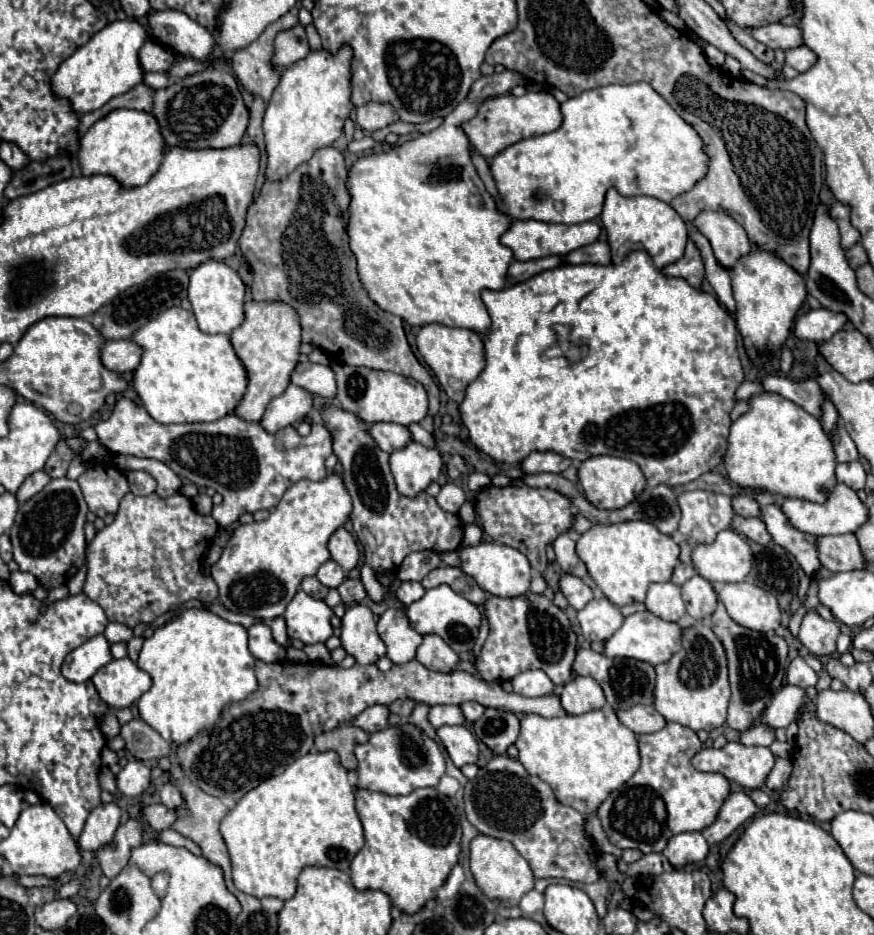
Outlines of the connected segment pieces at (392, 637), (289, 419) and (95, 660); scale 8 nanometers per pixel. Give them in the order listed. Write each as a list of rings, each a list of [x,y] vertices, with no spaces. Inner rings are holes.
[[[387,609],[377,623],[377,631],[387,645],[387,657],[395,665],[411,661],[423,641],[423,637],[411,629],[403,609]]]
[[[289,385],[285,389],[283,395],[275,397],[263,417],[261,417],[261,427],[267,431],[267,433],[277,433],[289,425],[295,425],[299,421],[303,421],[307,417],[307,413],[311,411],[313,407],[313,399],[311,399],[311,393],[307,393],[305,389],[297,387],[297,385]]]
[[[97,635],[71,651],[71,663],[67,665],[63,675],[73,683],[83,683],[91,679],[93,673],[105,667],[111,659],[113,657],[107,639],[103,635]]]

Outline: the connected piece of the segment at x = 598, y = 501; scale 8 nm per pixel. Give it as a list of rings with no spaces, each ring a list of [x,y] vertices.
[[[597,455],[597,457],[589,457],[587,461],[583,461],[579,465],[579,483],[583,487],[585,497],[597,509],[621,509],[633,503],[647,485],[645,475],[641,473],[635,461],[621,459],[621,457],[609,457],[609,455]]]

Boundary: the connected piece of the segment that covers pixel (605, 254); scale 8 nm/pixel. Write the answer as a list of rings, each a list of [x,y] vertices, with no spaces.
[[[595,241],[593,245],[585,245],[581,249],[575,249],[573,253],[565,255],[565,263],[569,263],[569,265],[577,265],[577,263],[609,265],[611,263],[609,245],[605,241]]]

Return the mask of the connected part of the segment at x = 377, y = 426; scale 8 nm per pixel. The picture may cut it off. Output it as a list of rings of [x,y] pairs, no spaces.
[[[373,423],[369,425],[369,431],[377,445],[387,453],[403,449],[405,445],[409,445],[409,441],[413,441],[409,427],[397,423]]]

